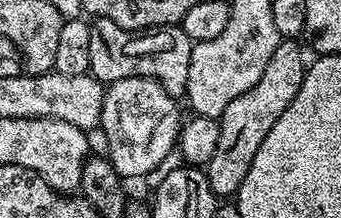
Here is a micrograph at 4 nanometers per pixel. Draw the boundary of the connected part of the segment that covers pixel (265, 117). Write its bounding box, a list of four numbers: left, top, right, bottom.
[205,39,305,197]

